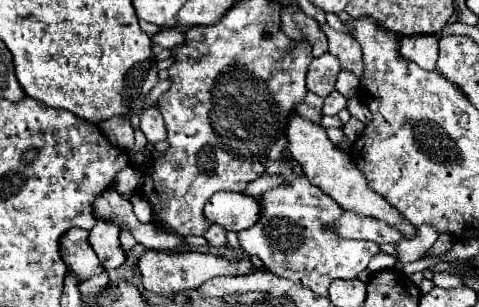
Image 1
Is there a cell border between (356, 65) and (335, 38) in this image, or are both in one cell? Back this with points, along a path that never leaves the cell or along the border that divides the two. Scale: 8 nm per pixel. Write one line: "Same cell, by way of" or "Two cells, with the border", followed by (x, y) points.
Same cell, by way of (343, 53)

